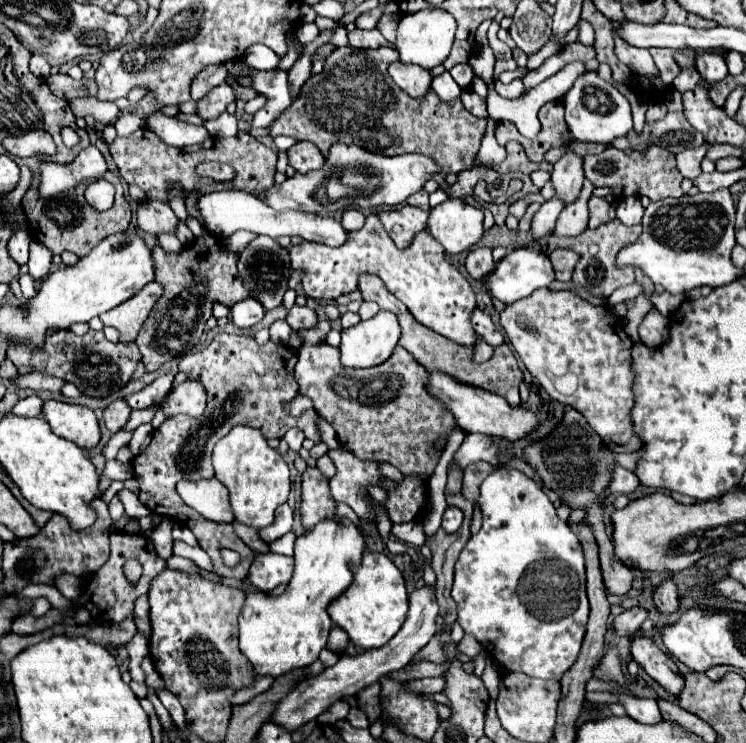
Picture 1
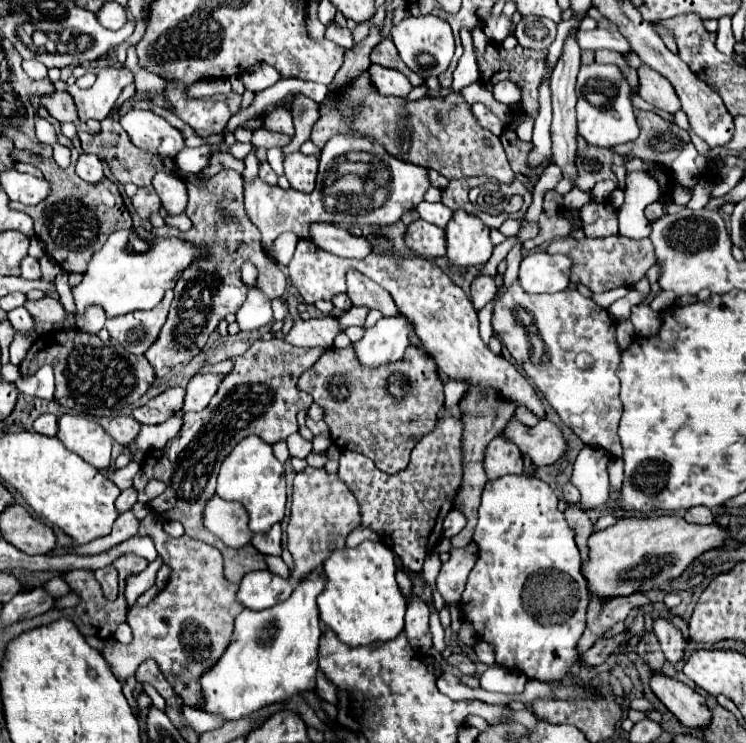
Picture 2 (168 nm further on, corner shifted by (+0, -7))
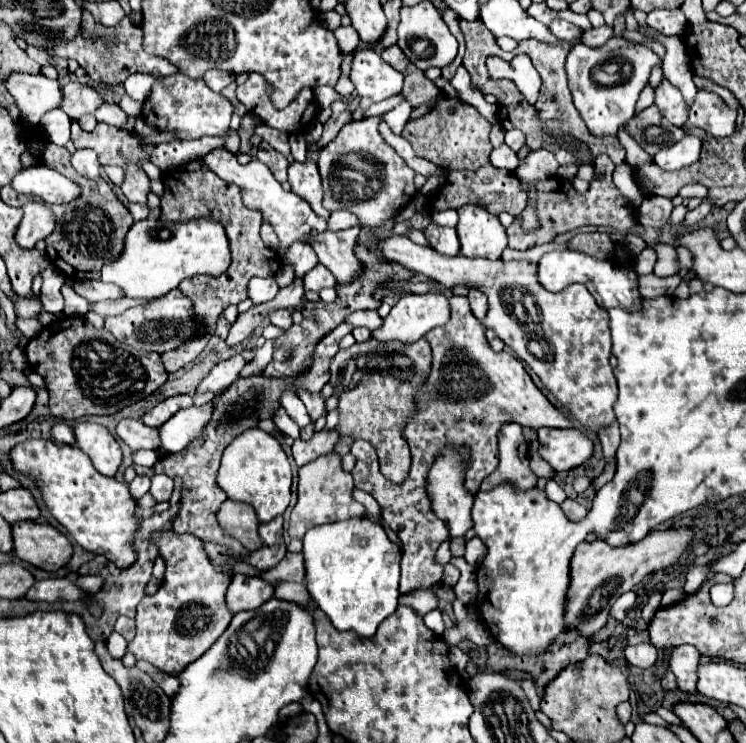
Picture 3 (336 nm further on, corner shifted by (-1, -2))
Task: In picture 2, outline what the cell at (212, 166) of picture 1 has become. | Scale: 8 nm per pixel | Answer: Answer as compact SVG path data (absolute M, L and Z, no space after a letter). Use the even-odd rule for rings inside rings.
M226 169L210 177L204 187L188 185L186 215L192 221L190 231L181 232L167 225L153 230L155 237L182 237L194 247L206 251L204 259L196 259L188 269L184 269L180 281L176 281L174 301L170 305L166 323L160 329L156 343L152 343L152 347L144 353L148 363L154 367L156 377L164 377L176 365L188 363L192 357L196 357L218 323L228 313L236 313L240 309L250 291L250 287L242 281L242 265L246 261L258 269L256 289L260 289L270 299L282 297L286 293L286 275L280 267L276 267L276 263L266 259L266 253L260 245L260 231L246 217L242 177L236 171ZM220 207L228 207L228 211L244 215L244 223L224 223L224 219L220 219Z

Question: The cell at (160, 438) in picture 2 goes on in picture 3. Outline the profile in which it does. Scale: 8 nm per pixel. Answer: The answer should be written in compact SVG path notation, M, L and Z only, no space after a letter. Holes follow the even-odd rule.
M213 402L191 406L187 410L181 410L181 414L175 414L169 422L165 422L165 426L159 428L163 450L171 454L183 452L193 440L203 436L203 430L211 422L211 416Z

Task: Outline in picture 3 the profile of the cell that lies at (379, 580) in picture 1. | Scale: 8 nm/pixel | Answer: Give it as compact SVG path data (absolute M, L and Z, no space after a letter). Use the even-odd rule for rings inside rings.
M365 516L315 526L305 534L301 552L305 558L307 590L337 630L353 630L369 638L395 612L401 550L389 540L383 526Z

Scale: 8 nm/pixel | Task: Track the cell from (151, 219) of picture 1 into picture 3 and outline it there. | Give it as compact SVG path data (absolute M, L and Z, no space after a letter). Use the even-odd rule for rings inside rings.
M127 164L125 168L125 178L121 182L121 192L129 202L139 202L147 204L147 194L149 194L149 178L139 168L137 164Z

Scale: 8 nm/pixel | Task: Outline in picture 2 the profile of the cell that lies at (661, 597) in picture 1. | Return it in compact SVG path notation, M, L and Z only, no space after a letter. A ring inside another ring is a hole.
M656 617L654 619L654 633L656 633L660 647L662 647L662 653L668 661L676 663L684 657L686 639L684 639L682 631L676 629L676 625L672 623L670 617Z

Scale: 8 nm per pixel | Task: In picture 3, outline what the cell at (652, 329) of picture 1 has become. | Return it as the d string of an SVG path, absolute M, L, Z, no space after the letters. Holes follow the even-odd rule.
M565 250L565 252L549 252L539 260L539 282L551 290L559 292L567 288L569 284L581 282L589 288L597 304L605 310L609 308L623 308L623 310L639 310L641 300L639 300L638 275L629 268L621 266L613 260L601 260L583 252L575 250ZM637 292L637 294L635 294Z

